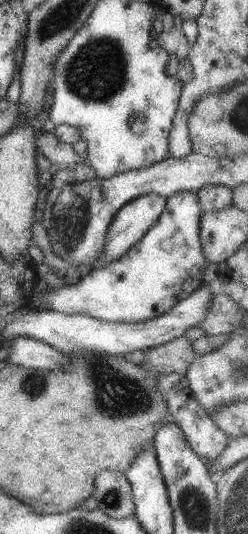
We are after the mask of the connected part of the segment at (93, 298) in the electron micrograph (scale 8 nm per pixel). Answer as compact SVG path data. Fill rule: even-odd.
M181 191L167 197L157 221L147 231L143 231L141 239L135 241L119 259L83 273L82 278L75 285L41 291L43 297L35 301L33 307L41 311L57 311L64 315L83 313L105 322L134 323L157 317L159 313L171 309L179 299L183 299L185 295L189 295L204 283L203 269L207 262L203 259L199 240L201 215L201 207L197 203L195 192Z

